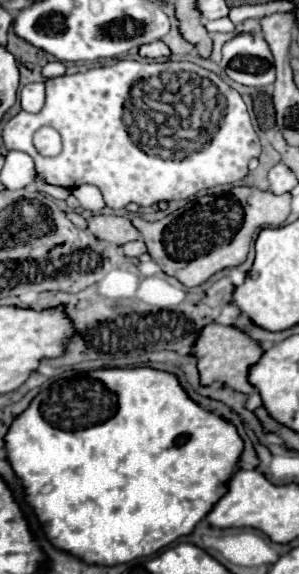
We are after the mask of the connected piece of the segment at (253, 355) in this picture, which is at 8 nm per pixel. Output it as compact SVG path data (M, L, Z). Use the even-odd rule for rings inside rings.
M215 322L207 324L201 330L201 336L197 336L197 344L193 344L193 356L197 358L201 386L223 382L237 392L245 392L245 394L255 392L255 388L247 380L247 374L249 374L249 368L261 358L261 352L263 348L257 342L253 342L247 334L237 330L235 326L221 326Z

